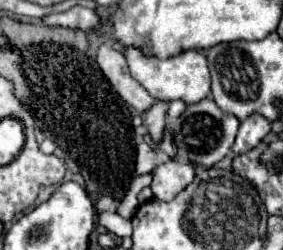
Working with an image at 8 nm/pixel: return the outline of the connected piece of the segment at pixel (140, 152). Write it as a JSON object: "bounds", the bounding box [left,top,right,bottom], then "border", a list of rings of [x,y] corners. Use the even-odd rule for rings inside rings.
{"bounds":[136,142,156,176],"border":[[[140,142],[136,148],[136,176],[148,174],[156,168],[156,154],[150,144]]]}

